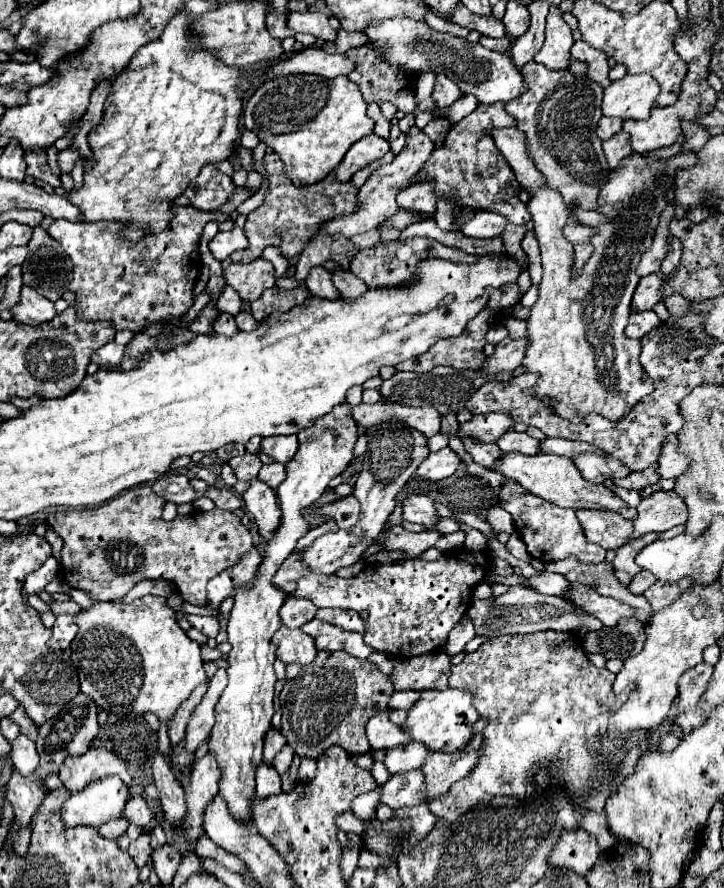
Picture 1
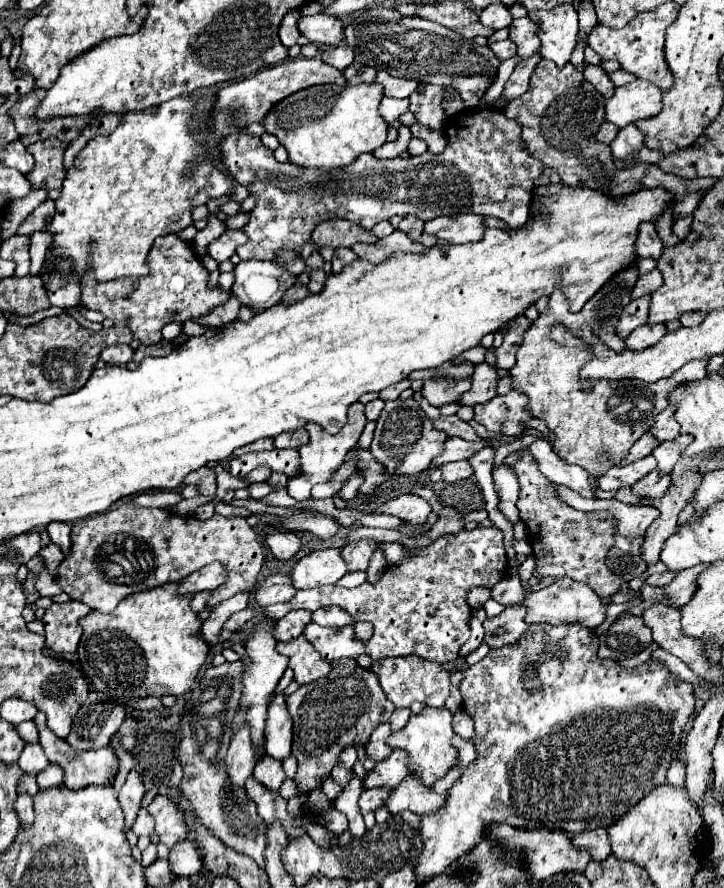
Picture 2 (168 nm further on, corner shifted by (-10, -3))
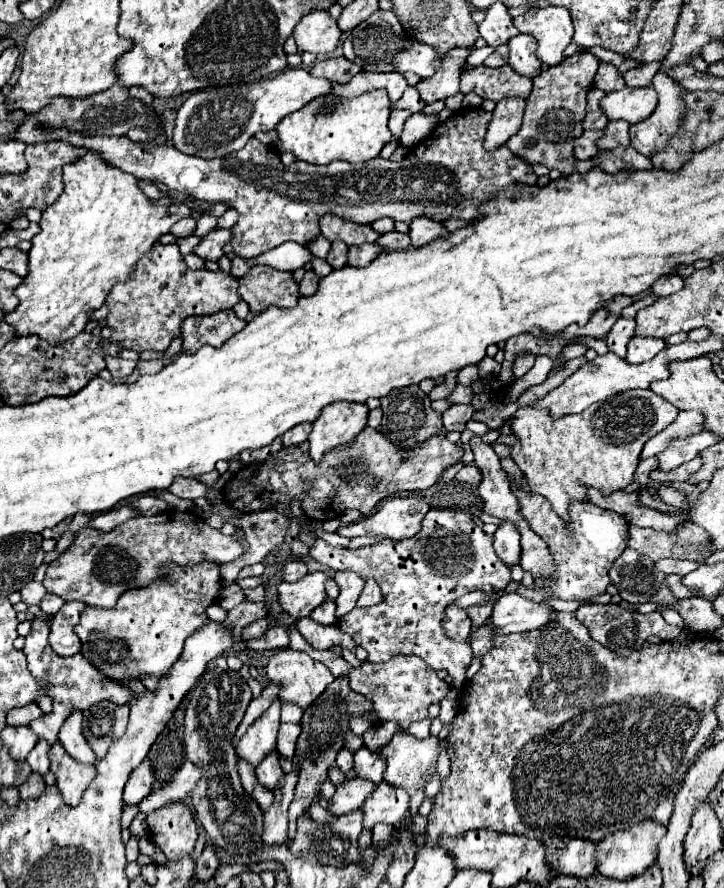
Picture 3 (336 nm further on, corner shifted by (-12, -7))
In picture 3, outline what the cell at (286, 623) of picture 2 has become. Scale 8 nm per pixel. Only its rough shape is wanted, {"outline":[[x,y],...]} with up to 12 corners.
{"outline":[[275,624],[261,638],[249,640],[251,650],[289,646],[289,628]]}

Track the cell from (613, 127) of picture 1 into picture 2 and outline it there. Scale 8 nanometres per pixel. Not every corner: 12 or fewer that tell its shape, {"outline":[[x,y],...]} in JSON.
{"outline":[[605,122],[597,130],[597,140],[611,144],[619,128]]}

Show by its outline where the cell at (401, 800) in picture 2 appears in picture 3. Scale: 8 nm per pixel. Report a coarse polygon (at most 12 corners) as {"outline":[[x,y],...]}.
{"outline":[[377,784],[363,804],[363,826],[407,824],[425,832],[427,818],[411,814],[403,788]]}

